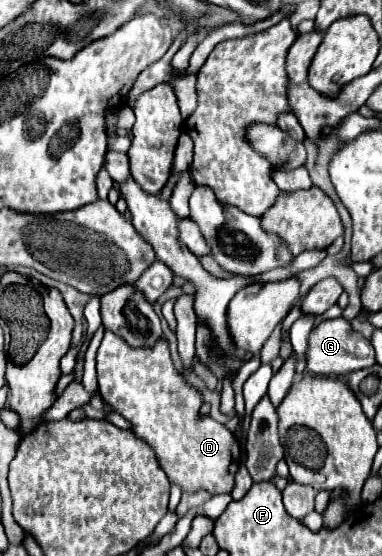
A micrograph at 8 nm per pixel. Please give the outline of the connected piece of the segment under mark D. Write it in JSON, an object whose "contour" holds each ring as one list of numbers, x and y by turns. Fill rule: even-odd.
{"contour":[[106,331,96,361,102,399,130,421,136,437,154,449,158,465,170,483,178,485,184,493,208,491,216,495,232,491,234,475,240,467,240,445,222,423,200,413,204,403,202,393,186,381,182,371,176,371,166,337,150,349,138,349,128,347,124,339]]}

